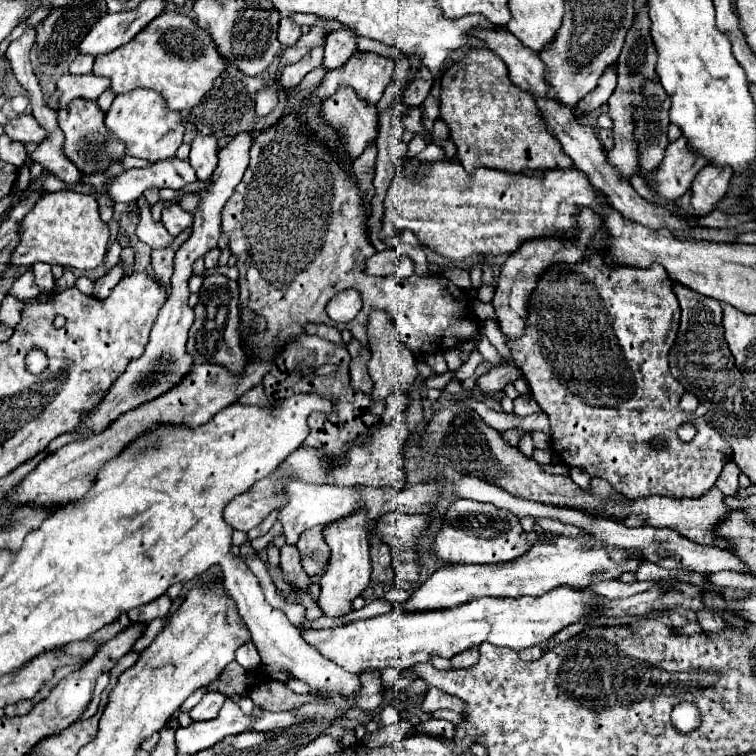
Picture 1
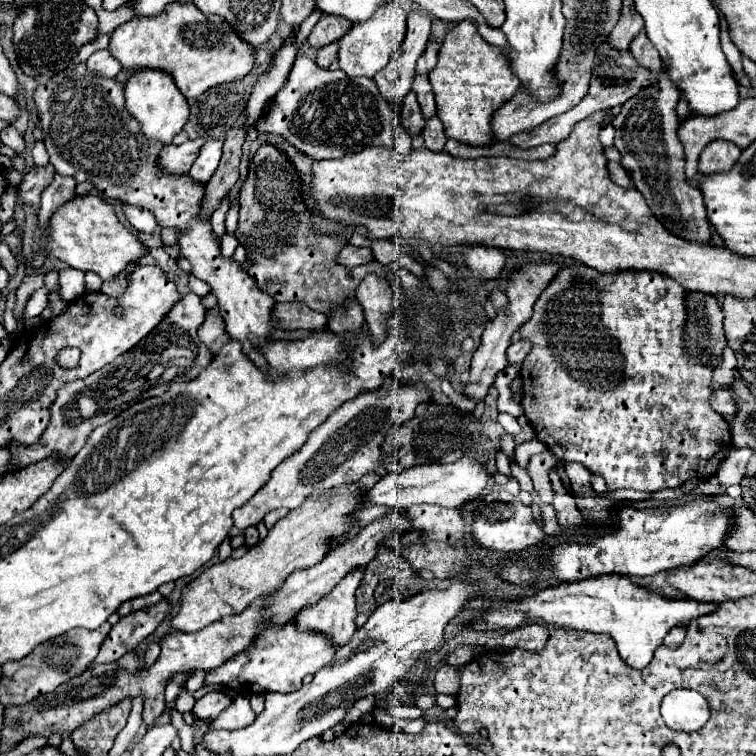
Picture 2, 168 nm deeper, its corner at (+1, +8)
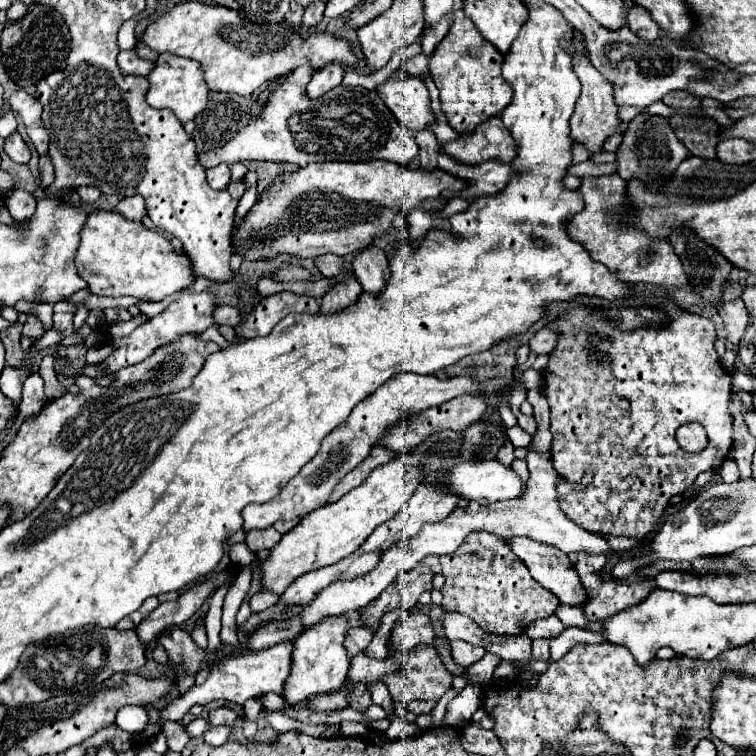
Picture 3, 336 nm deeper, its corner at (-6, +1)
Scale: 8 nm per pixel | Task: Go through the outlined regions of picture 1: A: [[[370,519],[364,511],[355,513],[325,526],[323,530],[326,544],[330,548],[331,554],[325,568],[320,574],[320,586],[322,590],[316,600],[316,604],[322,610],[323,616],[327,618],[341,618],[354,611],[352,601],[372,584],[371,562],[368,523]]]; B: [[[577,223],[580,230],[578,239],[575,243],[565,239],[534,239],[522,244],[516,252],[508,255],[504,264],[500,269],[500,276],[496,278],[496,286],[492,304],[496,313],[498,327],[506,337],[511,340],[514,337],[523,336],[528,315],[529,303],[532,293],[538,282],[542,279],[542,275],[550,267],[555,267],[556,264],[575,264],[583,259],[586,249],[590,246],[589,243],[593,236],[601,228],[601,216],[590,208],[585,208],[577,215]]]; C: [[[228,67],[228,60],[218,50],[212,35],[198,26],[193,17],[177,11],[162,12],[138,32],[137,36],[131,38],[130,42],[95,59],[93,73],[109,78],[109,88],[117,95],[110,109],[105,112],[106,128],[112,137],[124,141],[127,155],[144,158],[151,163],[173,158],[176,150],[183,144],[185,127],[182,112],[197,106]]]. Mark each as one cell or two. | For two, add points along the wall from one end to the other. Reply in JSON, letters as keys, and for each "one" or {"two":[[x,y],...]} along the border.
{"A":"one","B":"one","C":{"two":[[116,94],[135,88],[154,89],[170,108],[181,112]]}}

